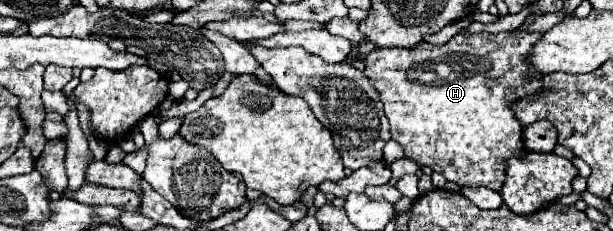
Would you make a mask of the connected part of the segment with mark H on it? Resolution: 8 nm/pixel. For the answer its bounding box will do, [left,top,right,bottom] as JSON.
[363,33,541,191]

